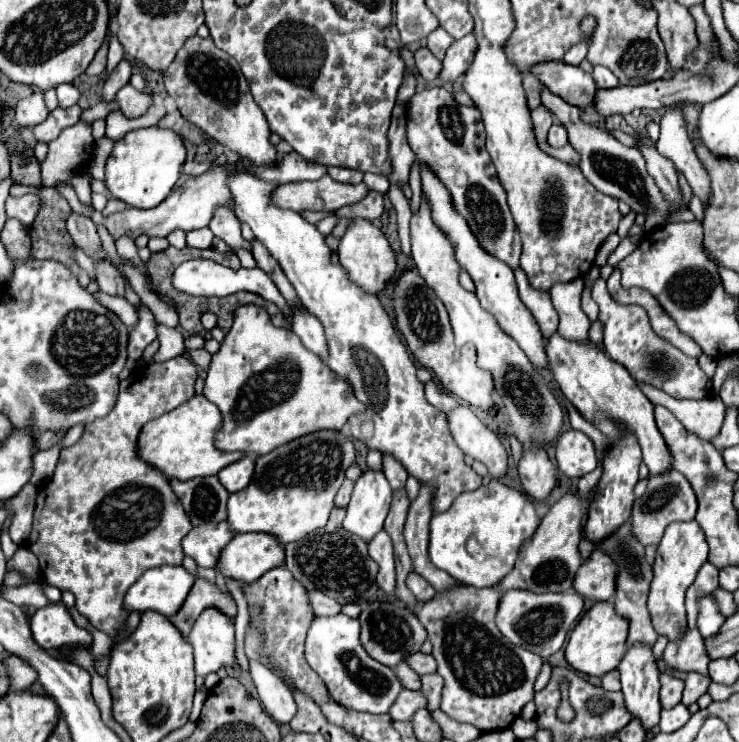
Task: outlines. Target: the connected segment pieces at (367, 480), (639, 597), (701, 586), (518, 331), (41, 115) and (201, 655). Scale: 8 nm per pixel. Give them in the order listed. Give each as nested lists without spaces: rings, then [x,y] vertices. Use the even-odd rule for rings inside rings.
[[[364,470],[354,484],[352,500],[348,504],[348,514],[344,518],[344,528],[358,534],[366,542],[372,540],[376,532],[382,530],[384,518],[388,514],[392,500],[392,488],[378,470]]]
[[[624,522],[622,526],[618,526],[610,536],[606,536],[604,540],[600,540],[596,544],[596,548],[600,548],[604,554],[608,554],[614,560],[614,564],[616,564],[614,608],[630,624],[630,632],[628,632],[628,642],[626,644],[632,646],[634,642],[646,642],[646,644],[652,646],[656,642],[656,638],[658,638],[656,630],[652,626],[650,612],[646,608],[648,590],[650,590],[650,582],[652,582],[652,566],[646,560],[642,542],[632,534],[632,522]]]
[[[706,562],[702,566],[702,570],[699,570],[692,588],[688,588],[685,596],[685,608],[687,612],[688,627],[696,628],[696,620],[698,617],[698,604],[697,600],[700,596],[704,596],[706,592],[712,592],[718,588],[718,570]]]
[[[420,164],[420,168],[422,168],[422,190],[424,190],[426,200],[432,204],[434,220],[436,220],[436,224],[440,224],[440,228],[444,228],[444,232],[448,232],[448,236],[452,236],[452,240],[454,240],[454,244],[456,244],[456,260],[460,260],[460,266],[472,276],[472,280],[474,280],[474,284],[476,284],[476,296],[478,296],[482,308],[484,308],[486,312],[490,312],[490,314],[496,318],[498,326],[500,326],[510,338],[514,338],[514,340],[518,342],[518,346],[524,350],[524,354],[530,358],[530,362],[532,362],[534,366],[538,366],[538,368],[548,368],[548,358],[546,358],[546,352],[544,352],[544,336],[542,336],[540,326],[536,324],[534,316],[528,312],[528,308],[522,304],[522,300],[520,300],[520,296],[518,296],[518,288],[516,288],[516,280],[514,280],[512,268],[508,268],[506,264],[500,264],[500,260],[496,260],[494,256],[488,256],[488,252],[484,252],[484,250],[480,248],[480,244],[476,244],[476,238],[472,238],[472,232],[468,232],[468,226],[464,224],[464,220],[460,220],[460,216],[456,216],[456,212],[452,212],[452,200],[448,200],[448,194],[444,192],[444,186],[440,186],[440,182],[436,180],[436,176],[432,176],[432,172],[428,172],[428,168],[424,168],[422,164]]]
[[[34,92],[32,96],[20,100],[20,104],[16,104],[16,122],[20,126],[32,128],[40,122],[44,122],[48,118],[50,110],[44,104],[44,94],[42,92]]]
[[[208,608],[192,626],[188,642],[194,646],[194,666],[198,676],[216,672],[222,666],[236,666],[234,620]]]

